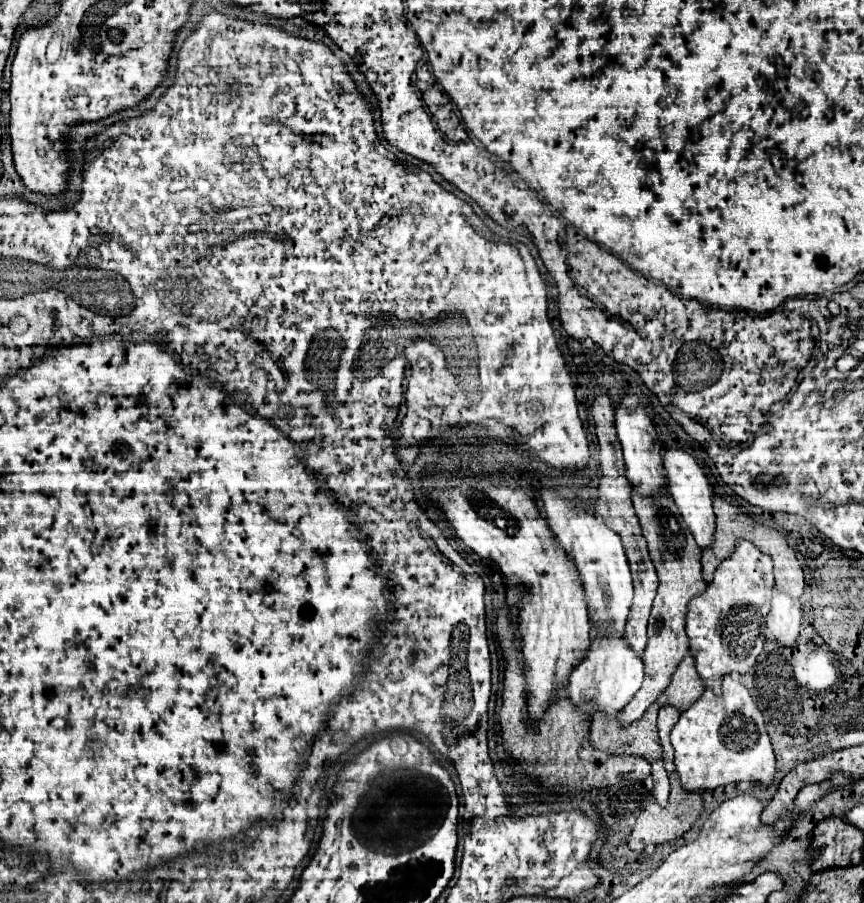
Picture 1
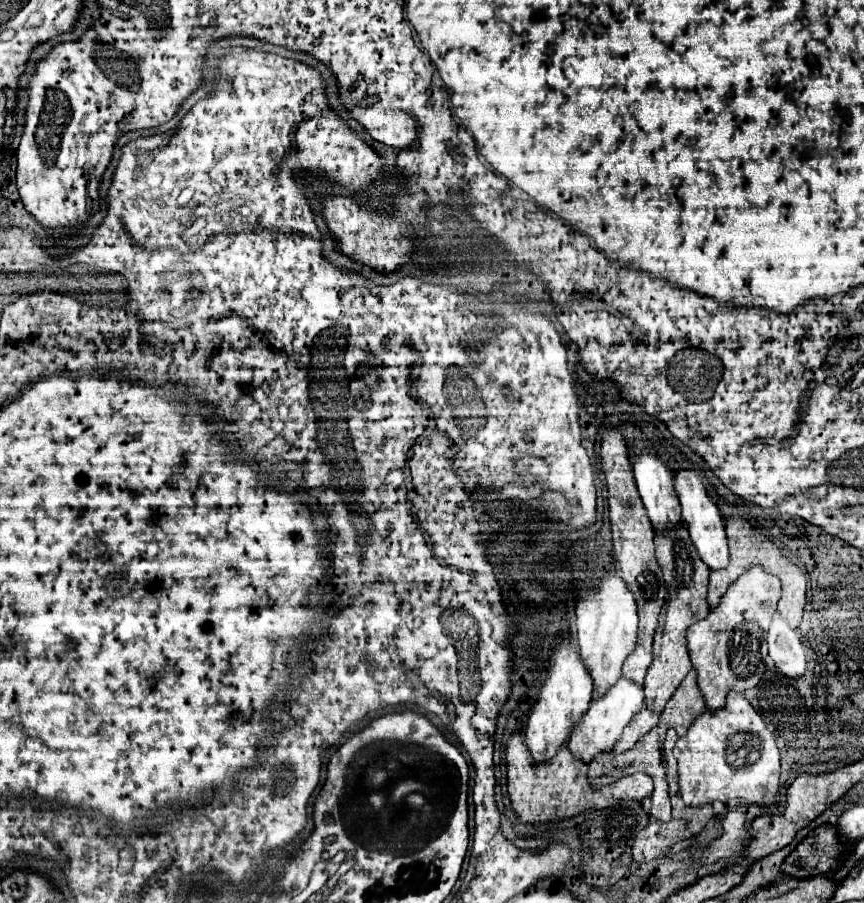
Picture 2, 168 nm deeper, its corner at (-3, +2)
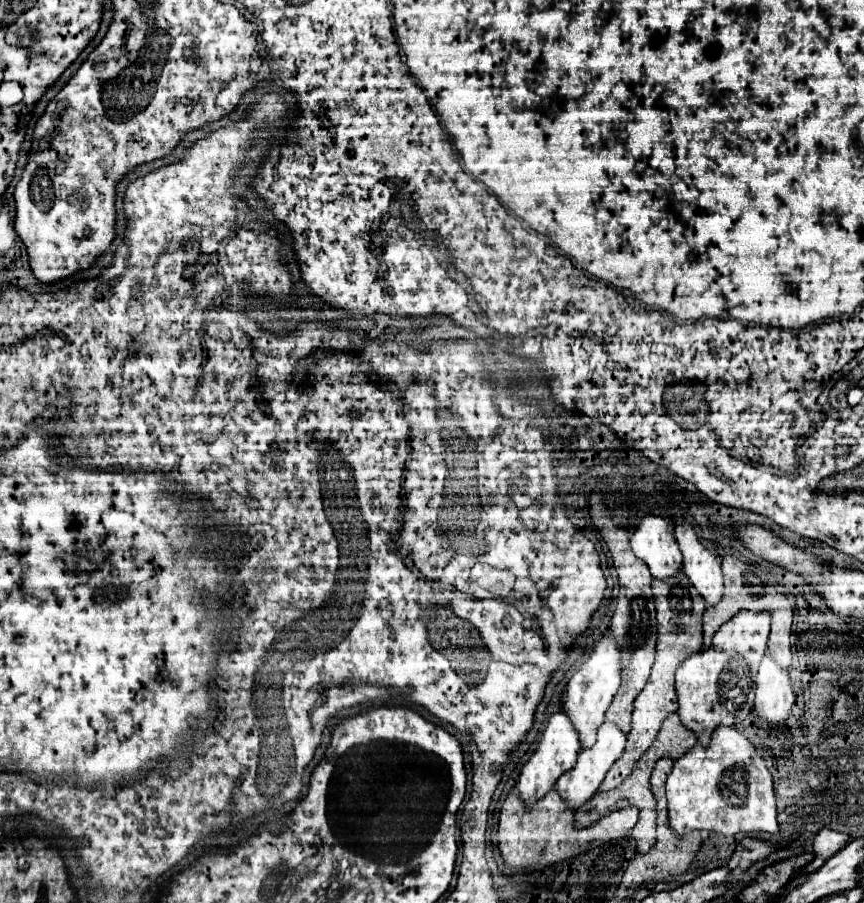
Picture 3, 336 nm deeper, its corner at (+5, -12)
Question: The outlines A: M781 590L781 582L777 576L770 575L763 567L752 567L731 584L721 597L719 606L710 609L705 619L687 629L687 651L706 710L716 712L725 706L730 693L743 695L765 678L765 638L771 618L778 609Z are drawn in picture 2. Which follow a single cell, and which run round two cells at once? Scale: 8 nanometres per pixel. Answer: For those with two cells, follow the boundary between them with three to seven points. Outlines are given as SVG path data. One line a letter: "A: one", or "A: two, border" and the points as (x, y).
A: one

